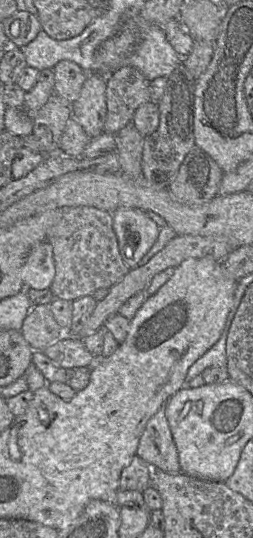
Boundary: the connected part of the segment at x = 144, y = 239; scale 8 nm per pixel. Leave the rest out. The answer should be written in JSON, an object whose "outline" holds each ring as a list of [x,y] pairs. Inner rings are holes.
{"outline":[[[138,209],[116,210],[112,213],[112,226],[123,262],[130,269],[137,267],[156,242],[159,227]]]}

